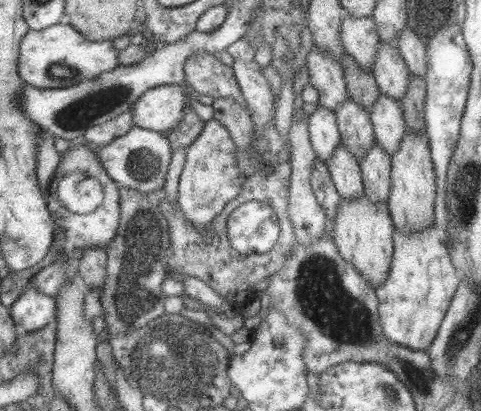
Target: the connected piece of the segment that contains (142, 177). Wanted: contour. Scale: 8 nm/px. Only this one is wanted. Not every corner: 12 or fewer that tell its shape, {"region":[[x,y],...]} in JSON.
{"region":[[131,127],[93,146],[120,186],[145,196],[174,158],[162,132]]}

